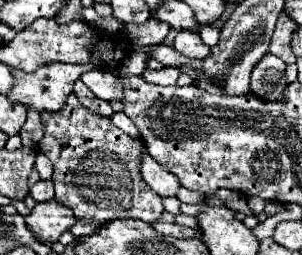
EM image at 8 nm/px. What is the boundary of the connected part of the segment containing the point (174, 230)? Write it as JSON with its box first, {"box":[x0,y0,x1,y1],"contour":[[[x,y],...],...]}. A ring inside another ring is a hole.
{"box":[153,223,197,239],"contour":[[[153,223],[153,227],[161,235],[171,235],[171,237],[177,237],[177,239],[197,237],[197,231],[195,229],[183,227],[183,225],[177,225],[177,223]]]}

